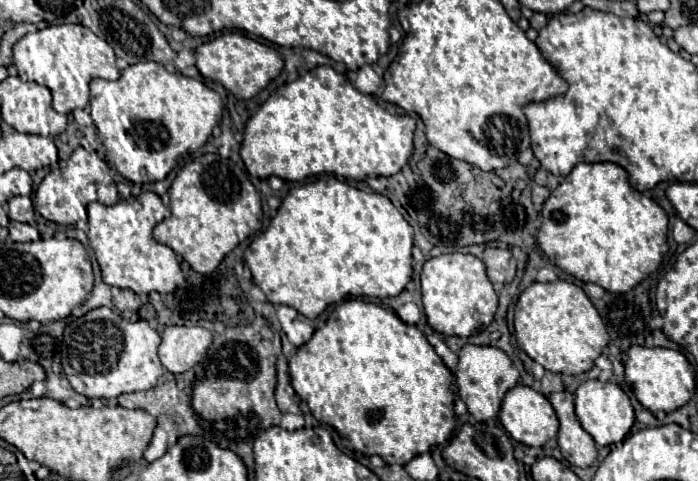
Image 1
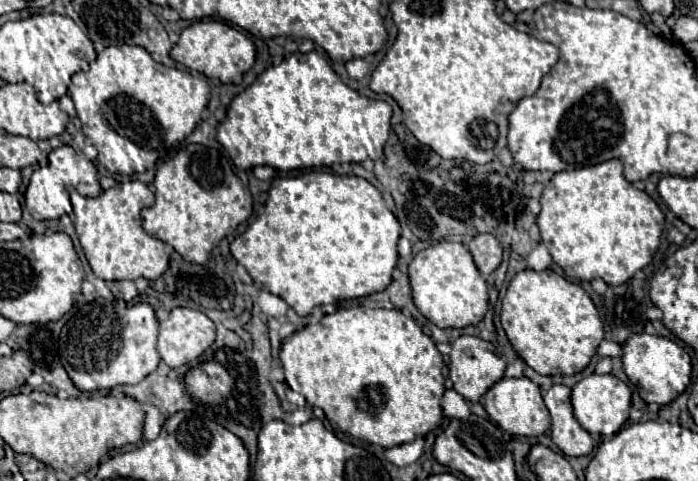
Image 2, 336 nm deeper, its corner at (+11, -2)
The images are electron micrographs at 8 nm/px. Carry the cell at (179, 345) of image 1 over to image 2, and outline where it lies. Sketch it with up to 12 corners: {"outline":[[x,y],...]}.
{"outline":[[173,308],[157,352],[169,368],[199,358],[215,326],[203,312]]}

